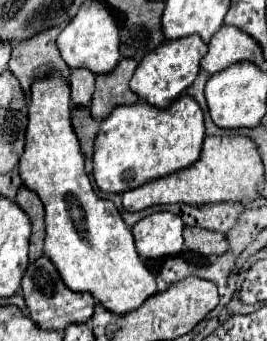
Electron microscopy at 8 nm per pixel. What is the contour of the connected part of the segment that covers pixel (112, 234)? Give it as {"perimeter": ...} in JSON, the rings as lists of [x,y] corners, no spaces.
{"perimeter":[[[51,75],[51,79],[35,81],[31,87],[31,103],[29,103],[29,125],[25,133],[25,153],[19,161],[19,173],[23,183],[33,189],[45,205],[45,247],[43,253],[57,267],[63,283],[71,291],[89,291],[97,303],[113,313],[127,313],[139,307],[147,297],[157,293],[155,277],[145,267],[143,259],[135,251],[131,229],[121,219],[113,201],[99,199],[91,187],[89,175],[85,173],[85,157],[79,149],[79,141],[71,129],[71,97],[67,81],[59,79],[59,75]]]}

